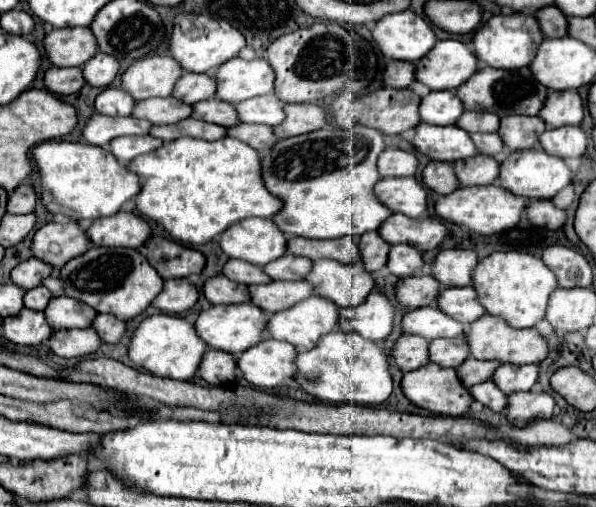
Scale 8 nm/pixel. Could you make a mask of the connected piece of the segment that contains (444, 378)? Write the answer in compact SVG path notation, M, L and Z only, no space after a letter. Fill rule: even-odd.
M428 363L428 365L424 365L416 371L404 373L402 391L414 405L428 409L434 415L444 415L444 417L464 417L464 415L470 413L470 407L474 403L474 397L470 395L470 391L458 379L456 369L438 367L436 363Z

